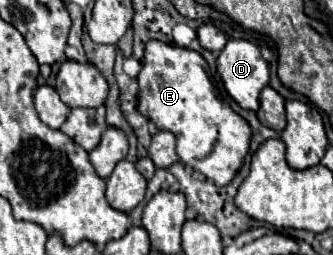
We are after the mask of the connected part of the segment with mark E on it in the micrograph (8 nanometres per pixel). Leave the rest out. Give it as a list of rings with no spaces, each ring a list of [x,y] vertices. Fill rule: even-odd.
[[[149,40],[137,76],[137,110],[147,116],[157,130],[175,134],[177,154],[185,166],[203,172],[215,186],[225,186],[233,180],[249,152],[251,128],[229,104],[217,98],[205,68],[207,62],[199,52]],[[211,150],[215,150],[215,156],[207,156]]]

